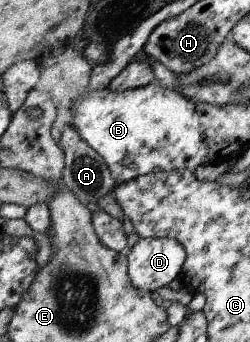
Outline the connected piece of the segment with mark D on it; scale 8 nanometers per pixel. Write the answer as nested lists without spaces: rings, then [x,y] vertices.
[[[140,238],[126,256],[128,281],[132,287],[151,294],[178,277],[184,260],[184,248],[176,240]]]

